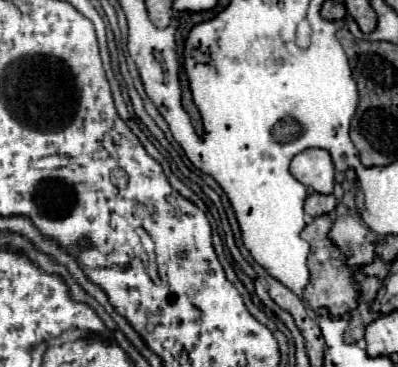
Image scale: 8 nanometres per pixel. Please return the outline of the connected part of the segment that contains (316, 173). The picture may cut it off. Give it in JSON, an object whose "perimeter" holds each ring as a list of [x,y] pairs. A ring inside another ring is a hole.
{"perimeter":[[[307,149],[293,157],[291,175],[307,187],[313,187],[317,193],[329,195],[335,185],[335,171],[331,155],[325,149]]]}

